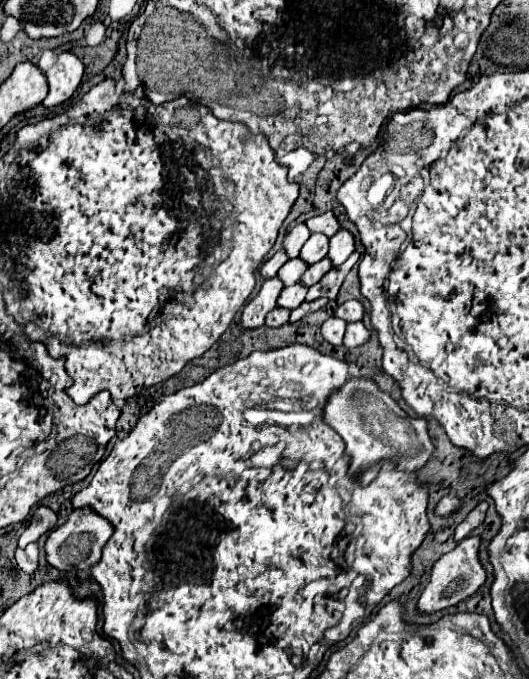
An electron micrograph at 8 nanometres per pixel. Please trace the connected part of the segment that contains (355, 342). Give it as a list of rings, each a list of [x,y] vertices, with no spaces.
[[[352,322],[346,326],[346,334],[344,334],[344,346],[346,348],[354,348],[354,346],[362,346],[364,342],[368,342],[370,332],[366,330],[366,326],[362,322]]]

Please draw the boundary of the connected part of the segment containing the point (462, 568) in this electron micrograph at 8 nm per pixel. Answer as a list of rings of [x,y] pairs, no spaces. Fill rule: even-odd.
[[[468,536],[464,538],[462,542],[458,542],[458,546],[444,554],[432,568],[432,578],[428,582],[428,586],[424,588],[422,596],[418,598],[418,612],[420,614],[434,614],[438,610],[444,610],[444,608],[450,608],[466,598],[470,598],[486,580],[486,572],[478,560],[478,546],[480,546],[480,538],[476,536]]]

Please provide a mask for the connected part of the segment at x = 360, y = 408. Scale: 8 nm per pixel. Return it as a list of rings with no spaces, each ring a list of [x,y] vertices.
[[[348,380],[348,384],[340,392],[332,394],[324,414],[326,422],[346,440],[346,452],[348,456],[352,456],[350,472],[362,472],[362,484],[370,484],[382,460],[394,460],[398,464],[398,470],[418,472],[434,452],[427,419],[408,418],[397,402],[380,390],[372,380]]]

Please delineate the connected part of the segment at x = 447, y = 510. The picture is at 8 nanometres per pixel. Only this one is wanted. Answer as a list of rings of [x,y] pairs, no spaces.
[[[450,494],[450,496],[444,496],[444,498],[438,502],[436,514],[438,514],[438,516],[448,516],[448,514],[456,512],[458,508],[460,508],[460,500],[458,500],[454,494]]]

